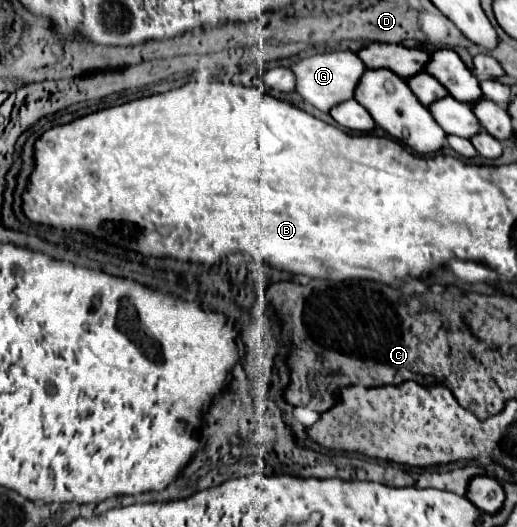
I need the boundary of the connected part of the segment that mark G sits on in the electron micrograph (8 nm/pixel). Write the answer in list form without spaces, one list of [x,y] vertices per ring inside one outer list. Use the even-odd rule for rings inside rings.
[[[337,50],[337,52],[325,52],[315,54],[303,60],[297,60],[291,66],[291,72],[295,76],[295,92],[321,112],[329,112],[335,104],[353,98],[353,90],[365,72],[365,64],[359,60],[355,52],[349,50]]]

